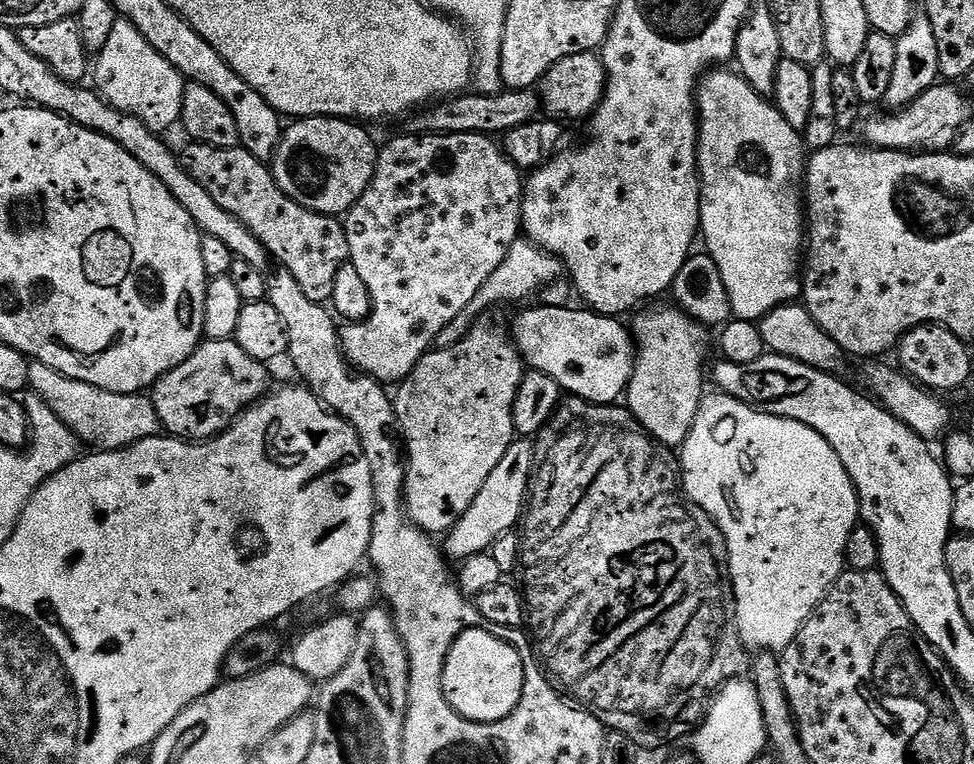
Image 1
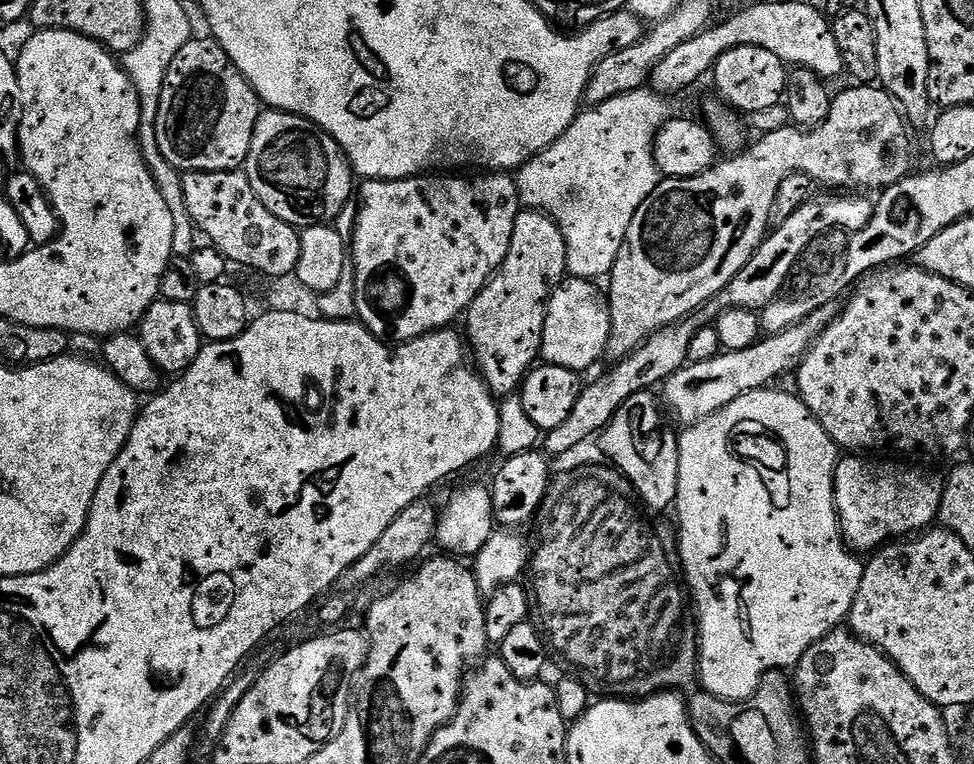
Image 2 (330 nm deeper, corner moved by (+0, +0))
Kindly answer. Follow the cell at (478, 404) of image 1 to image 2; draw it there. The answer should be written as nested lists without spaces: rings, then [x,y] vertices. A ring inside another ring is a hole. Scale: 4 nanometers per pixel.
[[[521,211],[506,262],[502,262],[466,313],[466,344],[493,396],[513,395],[541,359],[548,297],[565,279],[567,271],[567,244],[556,221],[544,212]]]

